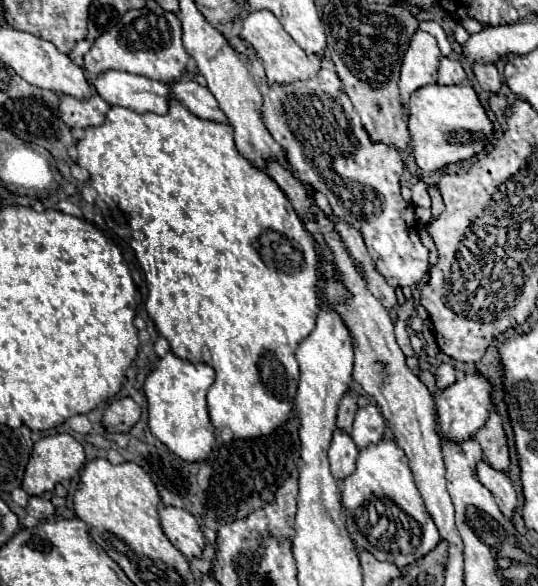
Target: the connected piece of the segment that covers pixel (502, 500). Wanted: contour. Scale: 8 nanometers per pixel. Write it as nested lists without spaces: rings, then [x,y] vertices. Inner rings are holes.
[[[486,459],[478,461],[476,465],[476,475],[478,475],[478,481],[492,491],[500,511],[510,519],[510,515],[514,513],[516,509],[516,491],[512,487],[512,481],[510,477],[504,473],[504,471],[498,471],[494,469]]]

